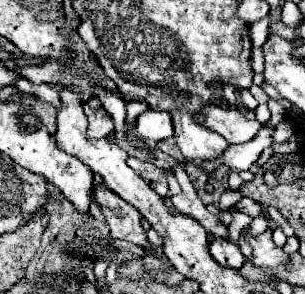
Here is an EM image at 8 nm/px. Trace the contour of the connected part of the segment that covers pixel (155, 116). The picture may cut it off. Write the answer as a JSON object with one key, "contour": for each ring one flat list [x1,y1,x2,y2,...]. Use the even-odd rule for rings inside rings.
{"contour":[[145,111,137,117,137,125,135,125,135,135,141,139,149,139,151,143,163,141,173,137,173,123,171,123,171,115,167,111]]}

